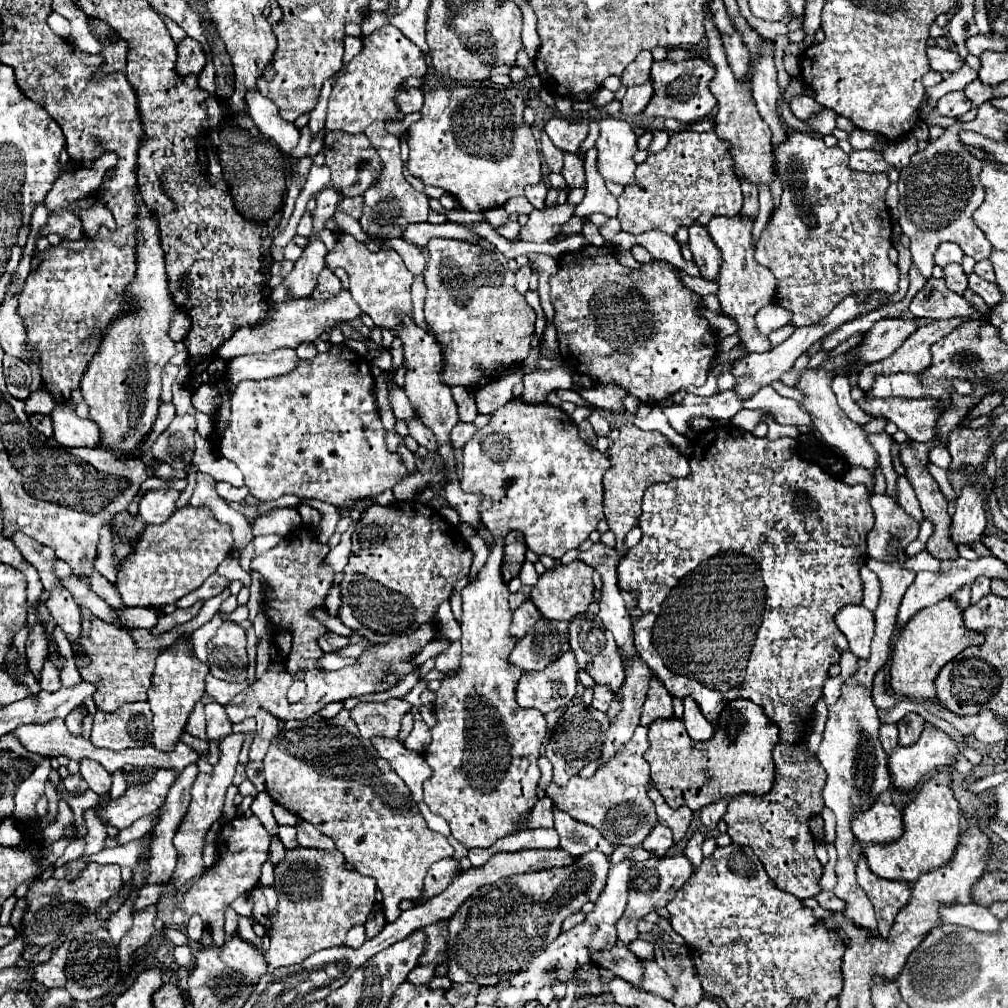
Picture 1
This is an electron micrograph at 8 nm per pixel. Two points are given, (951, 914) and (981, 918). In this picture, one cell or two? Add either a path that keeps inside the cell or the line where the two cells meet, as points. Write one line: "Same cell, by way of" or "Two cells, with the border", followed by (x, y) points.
Same cell, by way of (966, 915)

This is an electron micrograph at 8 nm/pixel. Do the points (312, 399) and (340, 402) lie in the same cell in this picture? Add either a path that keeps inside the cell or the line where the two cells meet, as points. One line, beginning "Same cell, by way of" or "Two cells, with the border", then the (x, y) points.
Same cell, by way of (326, 401)

